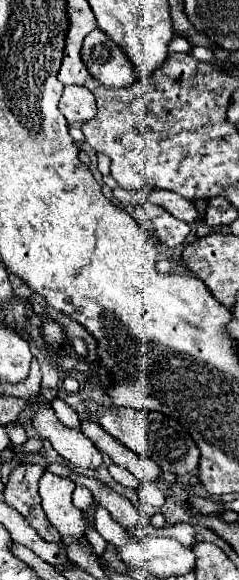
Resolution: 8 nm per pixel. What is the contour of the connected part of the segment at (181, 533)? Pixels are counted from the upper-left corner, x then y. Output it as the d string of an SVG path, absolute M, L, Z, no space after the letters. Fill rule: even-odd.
M177 522L177 524L169 526L169 528L165 528L165 530L163 530L163 536L169 536L169 538L179 540L179 542L181 542L183 546L187 546L189 550L193 550L195 544L197 544L197 540L195 540L195 530L193 530L193 526L187 524L187 522Z

